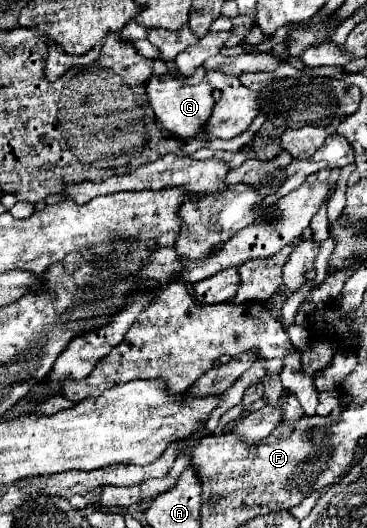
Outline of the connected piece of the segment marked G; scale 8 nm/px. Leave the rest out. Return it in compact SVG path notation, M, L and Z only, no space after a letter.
M152 76L146 82L146 94L148 94L148 102L150 102L156 118L178 140L184 140L184 142L194 140L194 138L200 138L206 132L206 122L210 120L212 108L214 108L212 88L206 80L196 84L196 86L182 86L174 78Z

